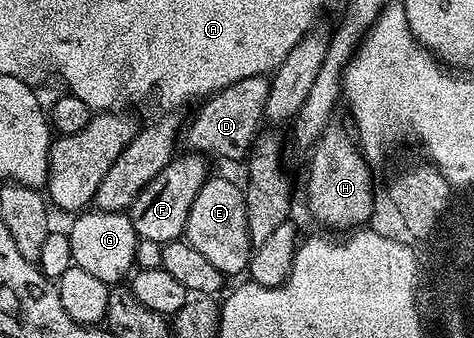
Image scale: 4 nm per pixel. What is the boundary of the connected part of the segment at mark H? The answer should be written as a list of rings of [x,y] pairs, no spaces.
[[[337,124],[327,127],[310,151],[311,167],[307,170],[307,206],[320,222],[320,227],[335,232],[350,232],[362,227],[375,210],[375,186],[371,183],[371,170],[356,139],[351,138]]]

